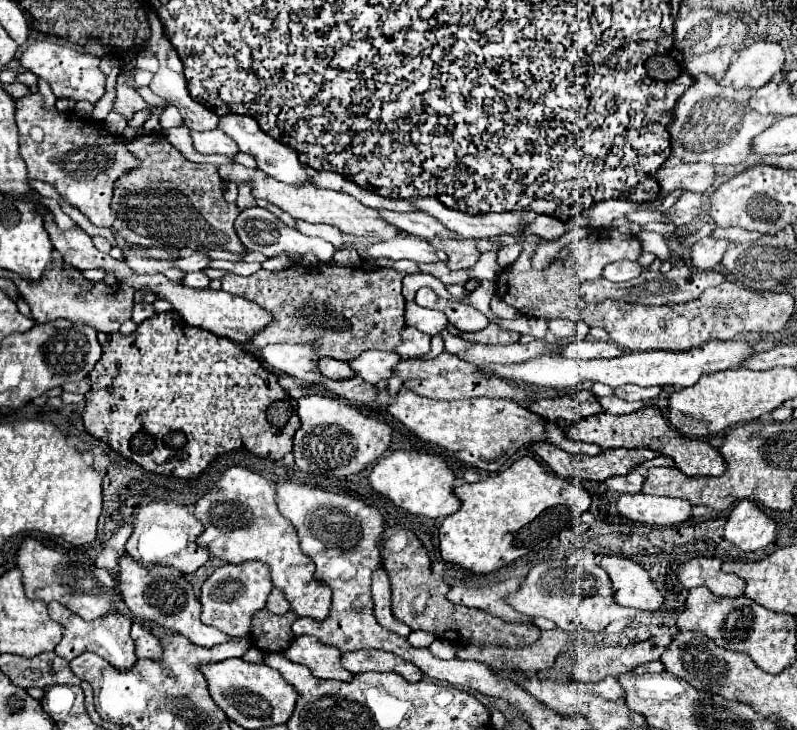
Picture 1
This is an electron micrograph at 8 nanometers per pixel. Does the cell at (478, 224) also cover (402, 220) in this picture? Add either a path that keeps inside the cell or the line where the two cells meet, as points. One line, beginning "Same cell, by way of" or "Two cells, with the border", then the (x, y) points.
Two cells, with the border (416, 210), (434, 217), (449, 231), (458, 236)

